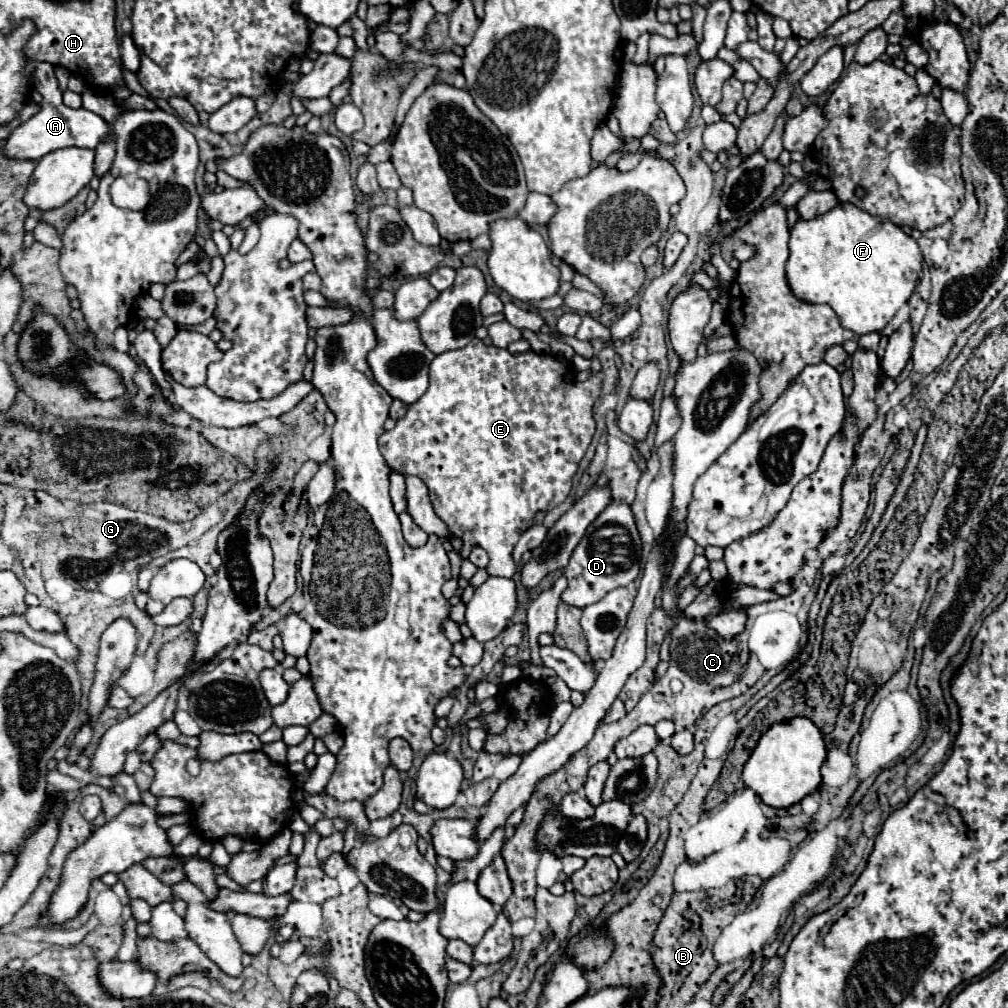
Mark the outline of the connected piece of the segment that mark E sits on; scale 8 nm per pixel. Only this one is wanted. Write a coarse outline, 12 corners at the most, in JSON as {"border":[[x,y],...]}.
{"border":[[473,337],[379,449],[512,579],[601,375]]}

